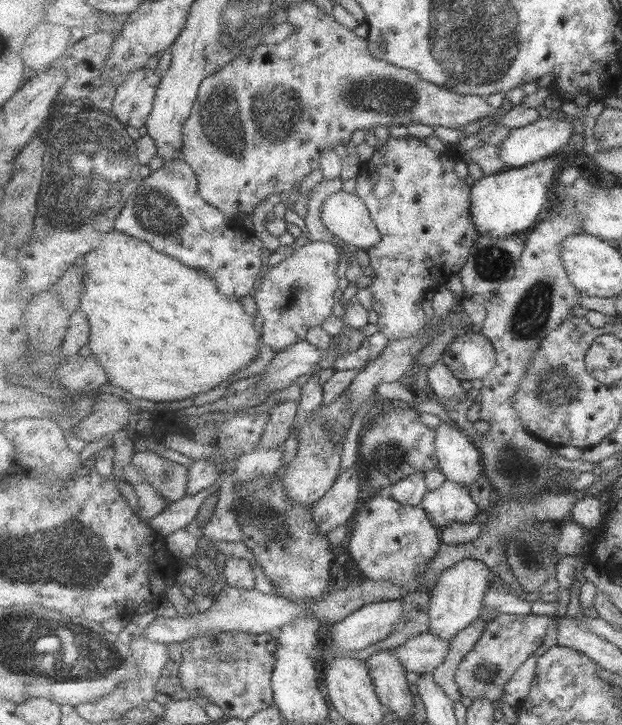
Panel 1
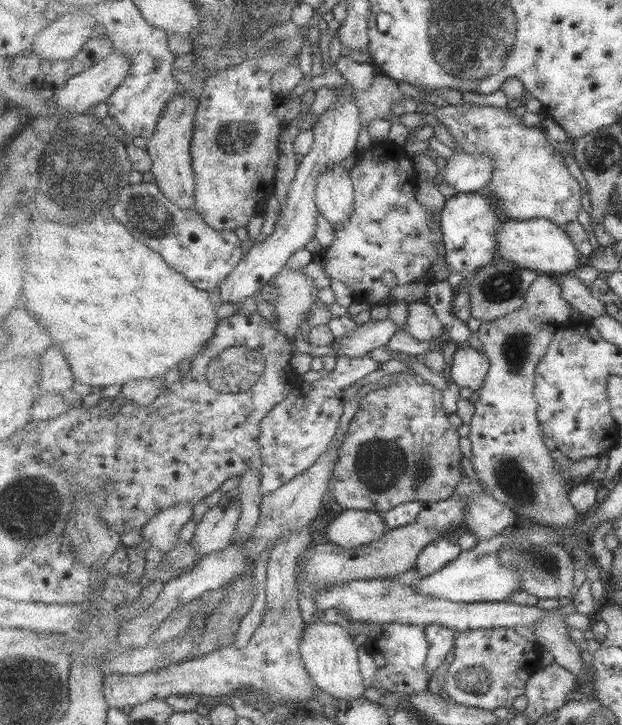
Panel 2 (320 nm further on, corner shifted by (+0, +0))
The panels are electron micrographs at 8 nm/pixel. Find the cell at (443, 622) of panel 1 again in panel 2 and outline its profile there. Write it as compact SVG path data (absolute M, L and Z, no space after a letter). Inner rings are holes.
M438 624L425 626L424 631L430 644L427 662L425 662L425 673L433 678L433 674L445 664L447 654L451 652L453 645L455 648L457 632Z

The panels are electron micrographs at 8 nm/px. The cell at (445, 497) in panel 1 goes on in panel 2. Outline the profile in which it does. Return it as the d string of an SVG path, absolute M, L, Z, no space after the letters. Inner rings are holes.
M453 536L432 542L418 558L416 566L418 579L439 572L450 562L457 560L462 552L459 539Z

